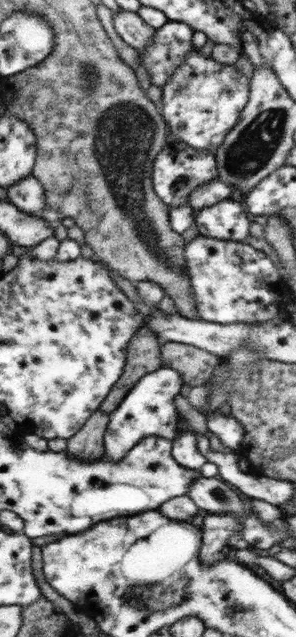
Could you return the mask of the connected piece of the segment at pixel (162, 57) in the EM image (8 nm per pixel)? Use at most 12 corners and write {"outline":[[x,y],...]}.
{"outline":[[168,21],[156,29],[141,65],[163,88],[193,50],[194,29]]}

